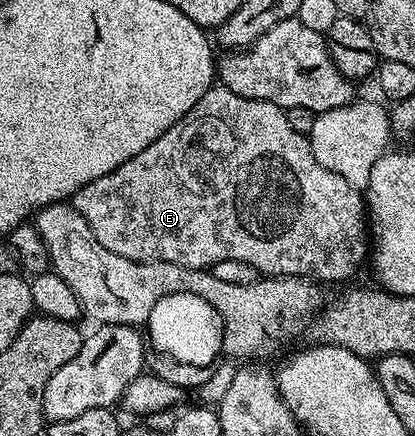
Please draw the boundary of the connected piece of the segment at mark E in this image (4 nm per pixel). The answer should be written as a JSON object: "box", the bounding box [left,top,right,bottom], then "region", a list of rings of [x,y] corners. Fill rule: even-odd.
{"box":[71,87,367,283],"region":[[[224,87],[209,89],[151,147],[143,147],[135,159],[127,159],[115,171],[87,183],[71,198],[71,203],[87,219],[95,239],[107,247],[107,251],[115,251],[115,255],[123,255],[132,261],[166,261],[182,265],[188,269],[212,270],[215,263],[223,263],[223,259],[235,259],[239,263],[247,263],[255,267],[255,271],[265,279],[275,277],[304,277],[317,283],[325,281],[345,281],[357,273],[357,268],[367,261],[367,201],[362,190],[357,189],[347,179],[335,175],[335,171],[327,171],[319,159],[311,151],[308,136],[299,131],[294,131],[291,123],[287,123],[285,110],[280,109],[275,103],[247,99],[243,95],[235,95],[235,91]]]}

